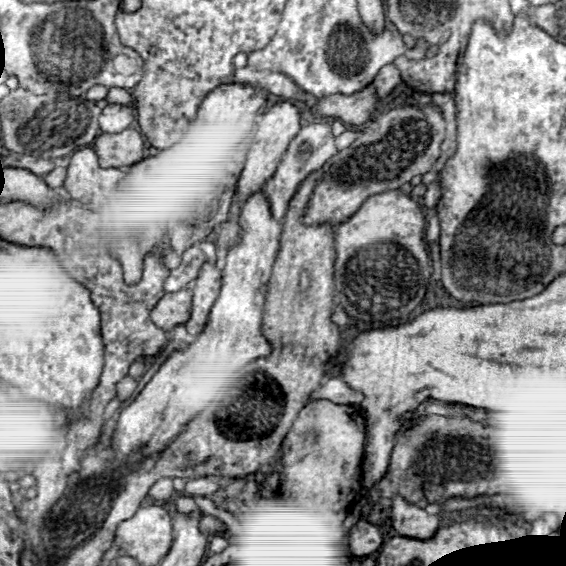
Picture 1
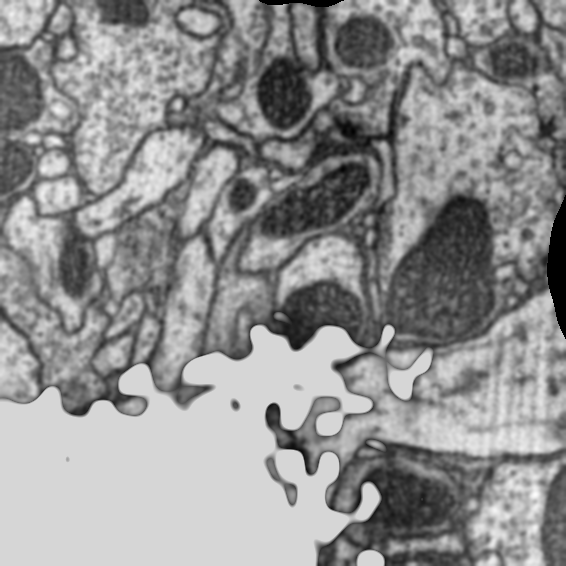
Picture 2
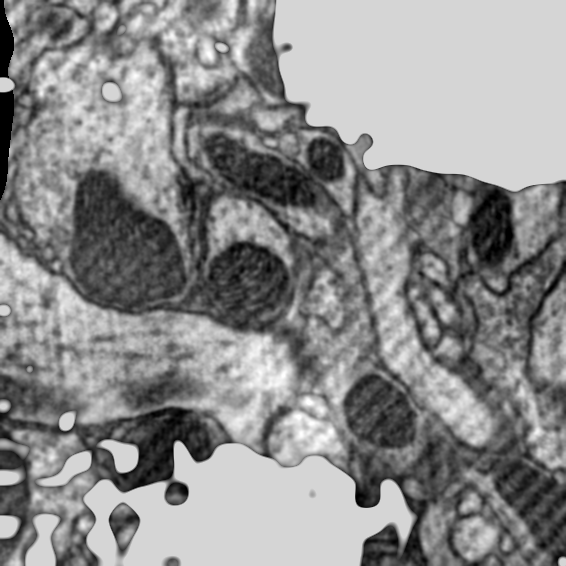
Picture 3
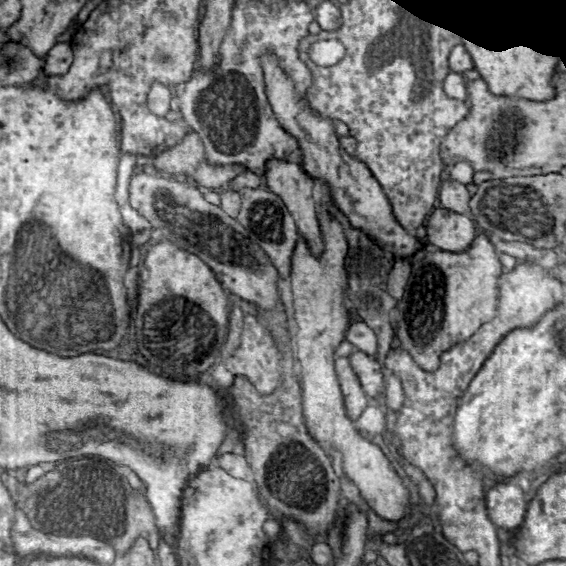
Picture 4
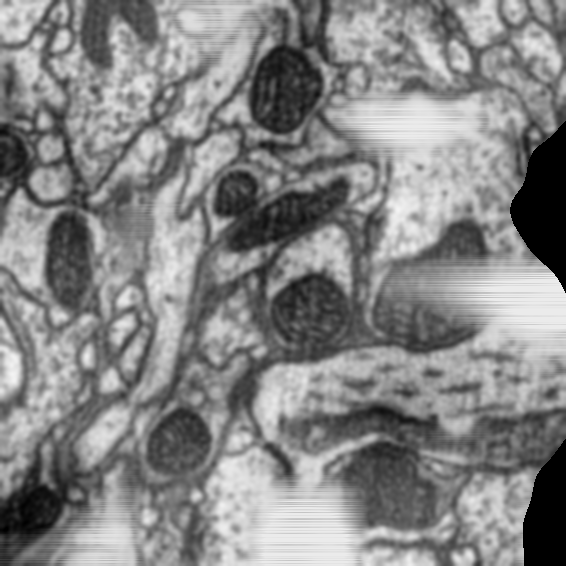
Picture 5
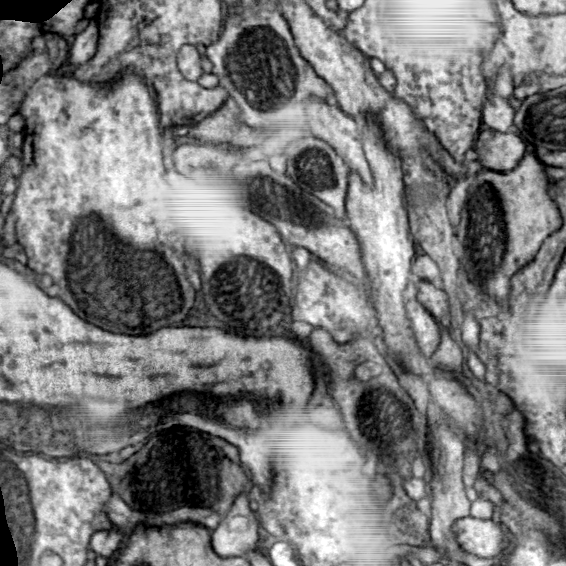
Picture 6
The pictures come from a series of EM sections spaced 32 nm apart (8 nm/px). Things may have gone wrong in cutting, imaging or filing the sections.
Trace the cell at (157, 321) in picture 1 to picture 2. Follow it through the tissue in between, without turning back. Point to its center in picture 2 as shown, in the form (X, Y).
(115, 355)

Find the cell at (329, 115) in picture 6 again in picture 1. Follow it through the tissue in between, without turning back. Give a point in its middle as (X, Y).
(278, 125)

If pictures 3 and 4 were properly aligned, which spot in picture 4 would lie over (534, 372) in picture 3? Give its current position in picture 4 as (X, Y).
(455, 452)

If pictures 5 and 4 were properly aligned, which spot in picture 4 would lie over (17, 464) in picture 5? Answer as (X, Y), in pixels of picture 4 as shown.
(454, 514)

